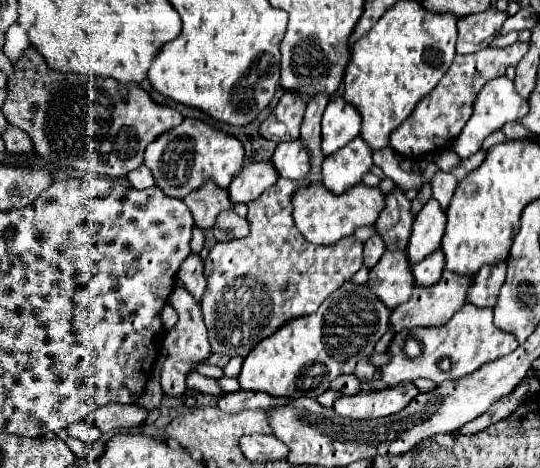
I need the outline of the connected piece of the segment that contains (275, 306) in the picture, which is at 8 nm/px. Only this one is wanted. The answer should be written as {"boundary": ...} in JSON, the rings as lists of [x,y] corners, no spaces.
{"boundary":[[[319,92],[309,98],[303,126],[301,126],[301,138],[305,140],[305,146],[311,150],[311,172],[307,178],[301,182],[291,182],[285,178],[279,178],[277,184],[267,188],[255,202],[249,202],[247,208],[247,220],[251,226],[251,232],[247,238],[235,240],[235,246],[227,246],[227,242],[217,242],[213,250],[209,252],[205,260],[205,278],[207,278],[207,290],[201,298],[203,306],[203,318],[209,328],[209,342],[211,350],[217,354],[227,354],[227,356],[247,356],[255,344],[259,344],[263,338],[271,336],[279,326],[283,326],[291,318],[307,316],[313,314],[321,302],[337,290],[347,278],[351,278],[361,266],[363,266],[363,244],[351,236],[343,238],[343,242],[335,242],[335,246],[311,246],[299,234],[299,230],[293,224],[291,218],[291,194],[297,190],[297,184],[307,184],[309,180],[321,180],[321,162],[323,162],[323,152],[321,152],[321,116],[323,110],[329,102],[329,94]]]}

